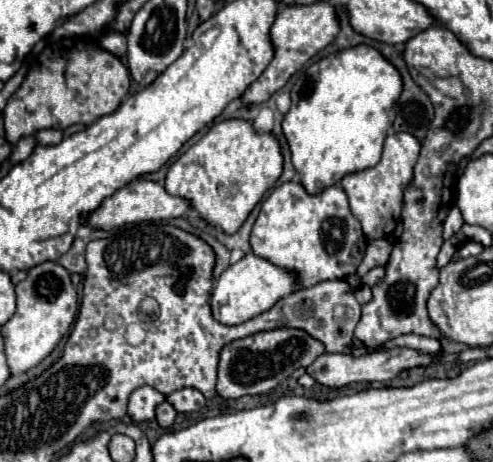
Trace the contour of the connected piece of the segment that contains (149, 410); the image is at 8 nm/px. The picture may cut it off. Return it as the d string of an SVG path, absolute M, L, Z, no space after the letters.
M141 386L141 388L131 392L127 414L137 424L145 422L145 420L153 420L155 418L155 406L161 404L163 400L165 400L165 396L161 392L157 392L155 388Z

